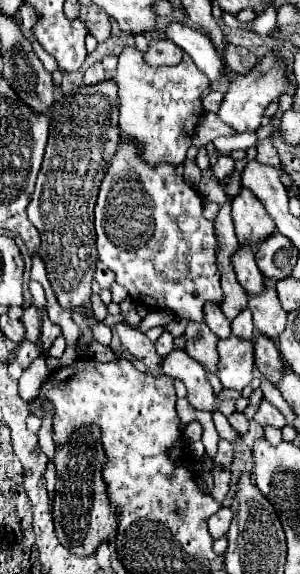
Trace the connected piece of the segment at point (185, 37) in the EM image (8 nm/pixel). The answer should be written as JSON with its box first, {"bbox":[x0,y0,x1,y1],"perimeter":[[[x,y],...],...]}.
{"bbox":[166,22,224,82],"perimeter":[[[174,22],[168,26],[166,34],[174,44],[178,44],[196,62],[196,66],[212,82],[224,74],[224,60],[220,58],[216,46],[212,44],[212,40],[204,32]]]}

